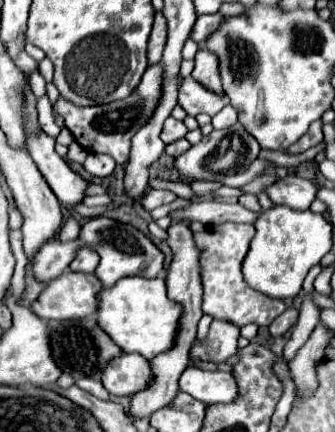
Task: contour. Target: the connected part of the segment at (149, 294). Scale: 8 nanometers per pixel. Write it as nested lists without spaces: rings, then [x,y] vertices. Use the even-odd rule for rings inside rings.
[[[125,277],[115,287],[99,293],[97,321],[125,353],[139,353],[151,361],[155,355],[173,349],[181,311],[183,307],[167,297],[163,277]]]

